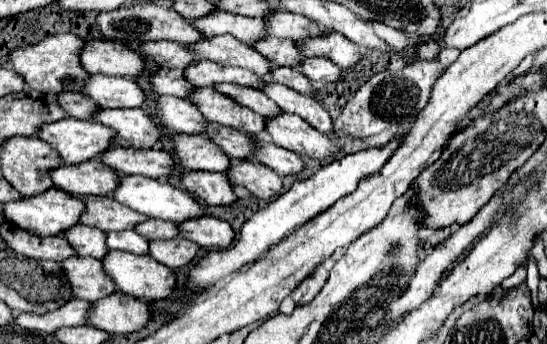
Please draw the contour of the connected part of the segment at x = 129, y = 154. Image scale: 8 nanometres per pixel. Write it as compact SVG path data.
M110 148L102 156L102 162L116 168L122 176L140 174L148 178L168 178L174 172L174 158L164 150L134 150L134 148Z

